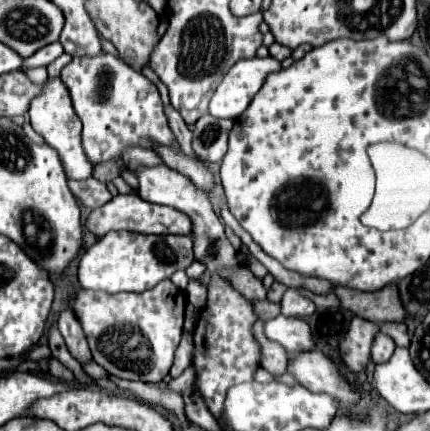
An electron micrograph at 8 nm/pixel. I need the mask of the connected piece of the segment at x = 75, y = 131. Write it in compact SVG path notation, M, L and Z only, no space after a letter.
M47 78L47 82L41 88L41 94L35 96L29 104L29 116L31 126L37 134L43 136L43 140L57 150L61 164L65 168L67 178L71 180L85 180L91 176L93 166L87 162L83 146L81 146L81 122L71 106L71 96L67 86L61 82L61 78Z

